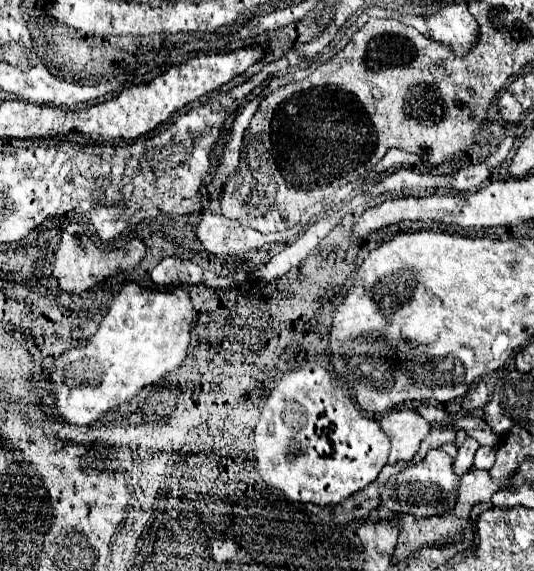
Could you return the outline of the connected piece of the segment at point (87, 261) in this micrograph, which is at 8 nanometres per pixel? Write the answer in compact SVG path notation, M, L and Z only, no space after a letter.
M81 222L63 226L63 238L59 238L59 250L55 250L55 262L51 262L51 286L63 294L81 294L87 284L101 284L107 276L135 268L145 258L145 244L141 240L111 240L101 242L101 248L85 234Z

